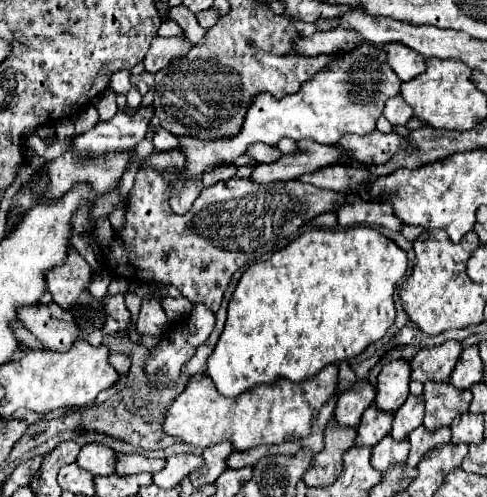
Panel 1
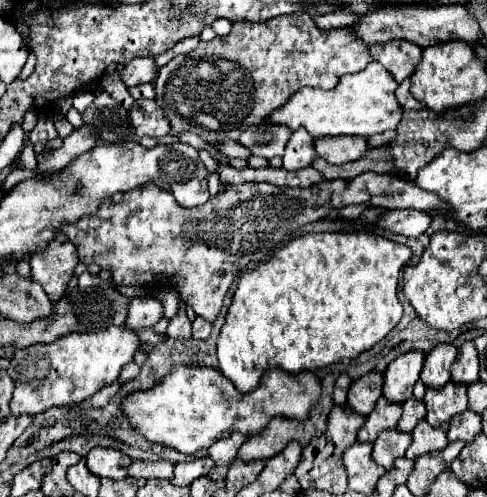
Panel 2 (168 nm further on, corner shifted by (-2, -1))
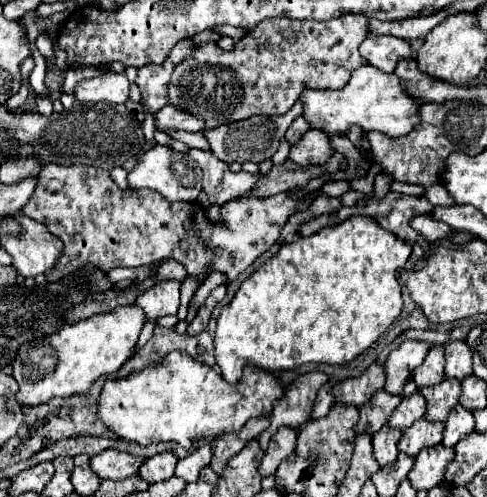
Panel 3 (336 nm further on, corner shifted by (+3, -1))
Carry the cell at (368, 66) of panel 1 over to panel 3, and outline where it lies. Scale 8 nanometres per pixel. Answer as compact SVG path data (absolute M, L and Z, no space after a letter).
M364 65L364 67L358 67L356 71L352 71L350 81L342 89L306 89L306 91L302 91L300 103L304 105L302 117L308 121L308 125L312 129L324 131L326 135L346 135L350 127L358 125L364 131L374 131L376 129L376 131L382 131L390 137L392 135L400 137L400 135L406 135L418 123L416 113L418 113L418 107L420 107L412 97L408 97L400 89L400 79L394 73L382 73L372 65Z

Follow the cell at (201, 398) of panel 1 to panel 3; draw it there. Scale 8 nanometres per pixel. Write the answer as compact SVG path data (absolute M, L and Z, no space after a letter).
M174 351L166 355L160 363L154 363L124 379L116 379L116 381L108 379L100 395L100 419L120 439L136 441L140 445L172 441L182 445L184 449L190 449L192 441L198 441L204 437L216 437L226 431L240 431L244 423L252 417L270 417L274 401L282 399L282 395L284 395L284 385L270 371L262 371L258 367L246 367L240 383L230 385L222 379L222 375L216 369L210 369L208 365L198 363L196 359L192 359L182 351Z

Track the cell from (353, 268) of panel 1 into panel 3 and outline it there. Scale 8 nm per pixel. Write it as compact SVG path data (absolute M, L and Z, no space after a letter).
M362 215L350 217L350 219L346 219L346 223L340 223L336 227L326 227L326 229L322 229L322 231L310 235L310 237L302 237L294 243L284 243L274 257L270 257L246 281L242 281L242 285L236 291L234 299L226 307L222 307L222 311L220 311L220 317L216 321L216 331L214 331L214 347L216 347L216 365L220 367L222 377L228 383L234 385L234 383L240 381L242 369L248 367L248 365L254 365L254 367L260 367L260 369L266 369L266 371L272 371L272 373L280 373L280 371L296 369L304 363L342 365L342 363L352 361L356 355L360 355L364 349L368 349L392 325L392 321L400 315L400 311L402 311L402 293L400 293L400 283L396 279L396 273L398 273L398 269L404 267L410 253L412 253L412 247L408 243L400 241L396 235L384 231L372 219L362 217Z

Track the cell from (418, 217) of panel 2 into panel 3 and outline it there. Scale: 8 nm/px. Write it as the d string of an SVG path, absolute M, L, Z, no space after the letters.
M418 215L418 217L410 219L410 225L414 225L416 231L418 231L428 243L434 243L434 241L446 239L446 235L452 231L446 223L436 221L436 219L428 217L428 215Z

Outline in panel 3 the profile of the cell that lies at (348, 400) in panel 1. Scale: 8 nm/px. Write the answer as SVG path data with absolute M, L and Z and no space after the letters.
M370 365L360 377L346 379L342 383L334 385L334 397L338 403L348 403L354 407L362 407L364 403L370 401L370 397L384 387L386 375L384 367L380 365Z

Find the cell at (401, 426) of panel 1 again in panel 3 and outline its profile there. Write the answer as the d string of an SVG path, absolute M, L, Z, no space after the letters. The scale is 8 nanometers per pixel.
M416 391L410 397L402 397L402 403L396 407L394 415L390 417L388 425L400 431L406 431L416 419L422 419L426 413L426 401L424 397Z

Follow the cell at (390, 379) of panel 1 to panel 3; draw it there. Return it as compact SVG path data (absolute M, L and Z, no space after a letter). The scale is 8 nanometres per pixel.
M406 341L398 349L394 349L388 355L388 361L384 365L386 369L384 391L402 395L402 389L410 379L412 369L426 359L428 349L430 349L430 343L424 343L424 341Z

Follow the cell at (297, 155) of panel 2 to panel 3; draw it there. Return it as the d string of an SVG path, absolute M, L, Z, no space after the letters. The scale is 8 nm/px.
M298 117L298 119L294 119L294 123L288 127L288 131L286 131L286 141L290 143L290 145L294 145L294 143L298 143L300 139L302 139L302 135L308 131L310 127L308 127L308 123L302 119L302 117Z

